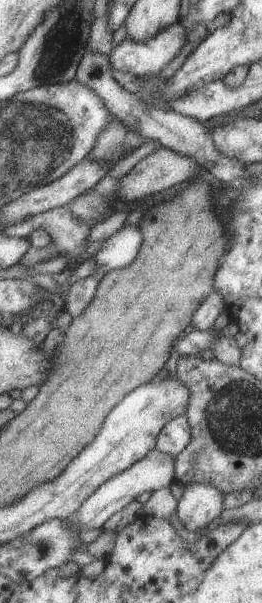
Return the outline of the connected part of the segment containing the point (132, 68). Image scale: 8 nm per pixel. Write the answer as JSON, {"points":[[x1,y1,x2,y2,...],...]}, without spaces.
{"points":[[177,20,172,26,142,41,126,34,107,57,115,70,135,77,158,75,167,63,176,62,182,56,186,43,186,31]]}

